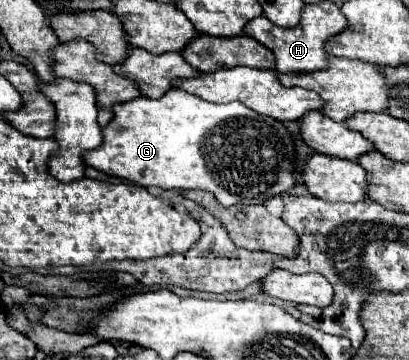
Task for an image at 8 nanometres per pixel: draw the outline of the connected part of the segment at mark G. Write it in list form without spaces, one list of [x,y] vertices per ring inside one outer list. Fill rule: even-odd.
[[[172,88],[172,90],[168,90],[158,100],[140,96],[140,98],[128,100],[124,104],[118,104],[114,108],[114,118],[110,120],[110,124],[106,128],[102,128],[102,134],[104,134],[104,146],[100,146],[100,150],[88,150],[88,152],[84,152],[84,162],[88,166],[100,170],[100,172],[106,172],[110,176],[118,176],[118,178],[124,178],[124,180],[132,180],[134,184],[144,186],[144,188],[156,186],[156,188],[162,188],[162,190],[206,190],[206,192],[212,192],[222,206],[234,206],[234,204],[264,204],[268,198],[280,196],[280,194],[288,192],[296,184],[296,180],[294,180],[296,144],[292,140],[290,130],[280,120],[274,120],[270,116],[256,114],[254,110],[250,110],[248,106],[244,106],[242,102],[214,104],[214,102],[206,102],[206,100],[194,96],[194,94],[188,94],[188,92],[180,90],[180,88]]]

